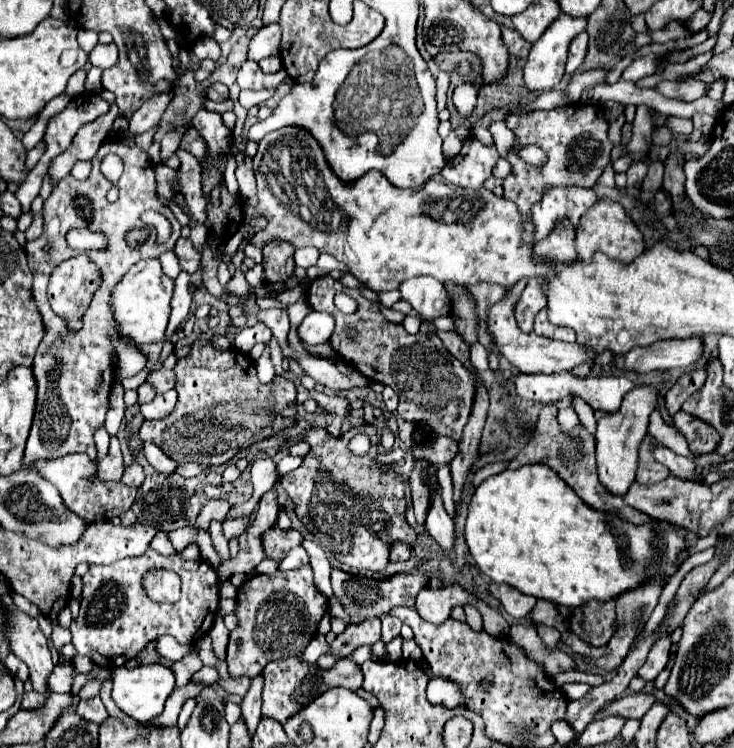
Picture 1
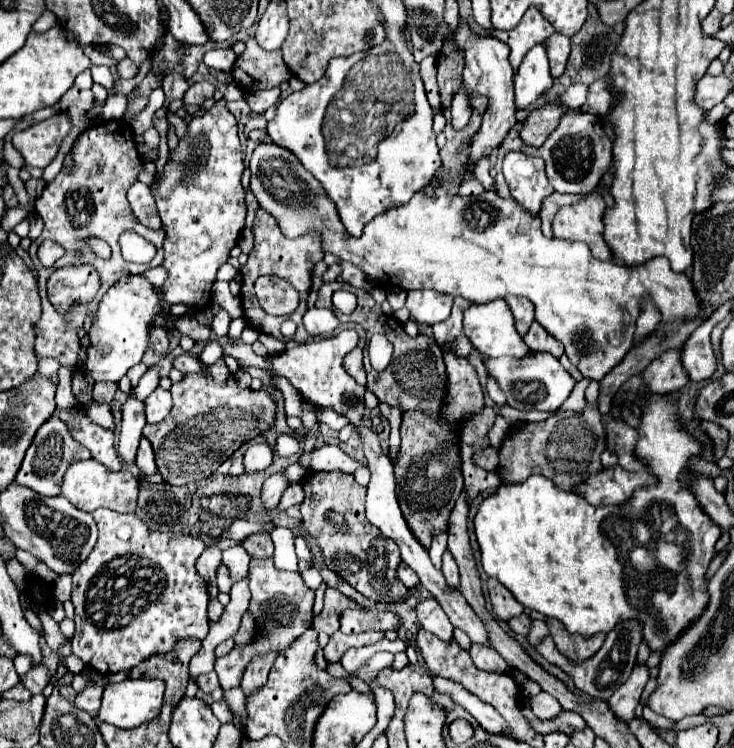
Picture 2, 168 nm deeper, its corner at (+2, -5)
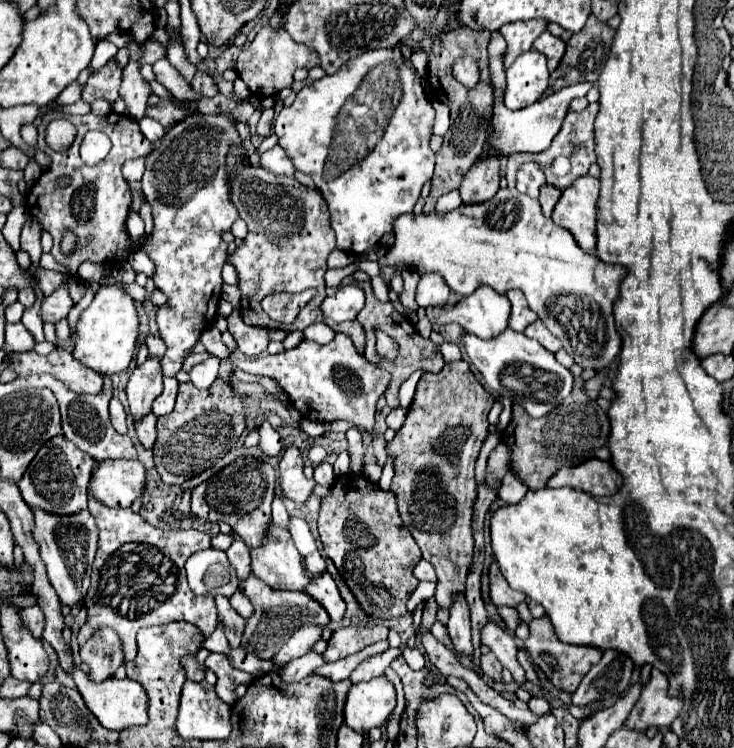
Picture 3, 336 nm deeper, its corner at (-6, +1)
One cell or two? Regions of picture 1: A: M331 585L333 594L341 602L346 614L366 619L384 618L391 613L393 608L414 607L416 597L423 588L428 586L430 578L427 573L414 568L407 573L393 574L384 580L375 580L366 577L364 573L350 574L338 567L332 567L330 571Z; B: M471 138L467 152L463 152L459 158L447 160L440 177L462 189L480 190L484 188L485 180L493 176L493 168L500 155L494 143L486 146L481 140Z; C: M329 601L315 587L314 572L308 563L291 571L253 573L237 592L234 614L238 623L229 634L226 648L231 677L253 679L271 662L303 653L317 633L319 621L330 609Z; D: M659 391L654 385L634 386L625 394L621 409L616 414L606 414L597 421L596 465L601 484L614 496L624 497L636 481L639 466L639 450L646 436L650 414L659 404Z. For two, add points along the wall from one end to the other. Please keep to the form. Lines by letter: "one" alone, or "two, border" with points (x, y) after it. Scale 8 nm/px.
A: one
B: one
C: one
D: one

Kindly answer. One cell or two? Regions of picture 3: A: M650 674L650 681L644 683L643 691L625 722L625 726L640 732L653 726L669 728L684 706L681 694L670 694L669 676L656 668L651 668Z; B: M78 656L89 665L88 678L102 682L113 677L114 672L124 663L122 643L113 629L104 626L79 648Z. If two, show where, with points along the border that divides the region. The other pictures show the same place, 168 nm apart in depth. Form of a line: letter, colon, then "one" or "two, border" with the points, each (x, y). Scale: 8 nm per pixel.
A: one
B: one

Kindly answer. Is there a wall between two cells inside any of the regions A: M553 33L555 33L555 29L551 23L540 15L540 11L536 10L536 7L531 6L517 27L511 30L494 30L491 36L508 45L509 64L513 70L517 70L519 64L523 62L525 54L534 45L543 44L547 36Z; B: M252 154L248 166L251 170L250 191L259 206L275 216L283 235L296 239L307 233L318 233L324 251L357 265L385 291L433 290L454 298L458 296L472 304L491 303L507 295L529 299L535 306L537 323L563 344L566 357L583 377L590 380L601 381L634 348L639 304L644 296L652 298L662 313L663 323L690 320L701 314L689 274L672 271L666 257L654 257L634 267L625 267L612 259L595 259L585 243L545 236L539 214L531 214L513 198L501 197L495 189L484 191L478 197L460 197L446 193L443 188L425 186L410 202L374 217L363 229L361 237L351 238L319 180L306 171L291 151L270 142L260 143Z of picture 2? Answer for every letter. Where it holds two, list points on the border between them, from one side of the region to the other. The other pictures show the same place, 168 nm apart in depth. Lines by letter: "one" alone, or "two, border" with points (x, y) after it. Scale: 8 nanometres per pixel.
A: one
B: one

